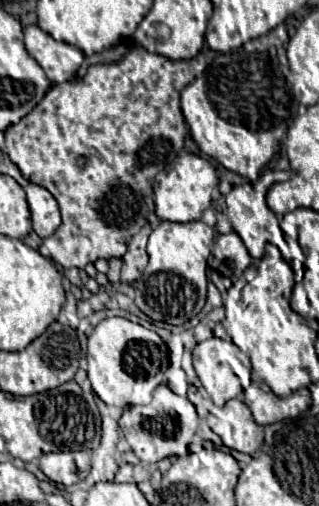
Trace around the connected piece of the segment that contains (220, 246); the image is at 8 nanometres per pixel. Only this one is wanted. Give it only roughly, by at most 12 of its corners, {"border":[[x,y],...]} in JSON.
{"border":[[216,235],[207,263],[236,281],[250,265],[242,239]]}

